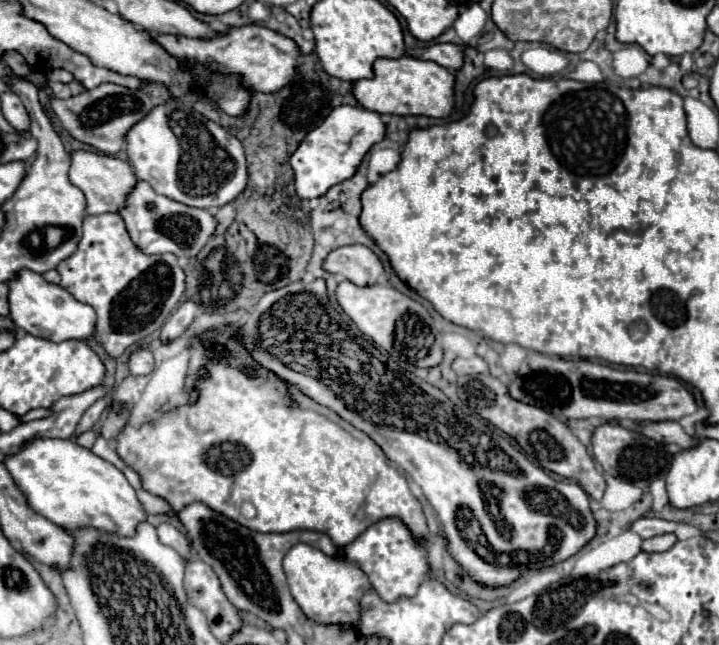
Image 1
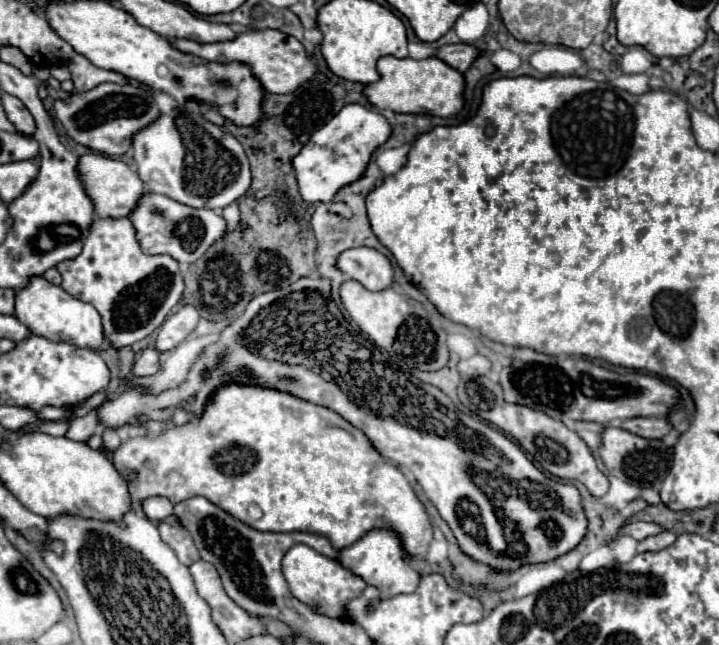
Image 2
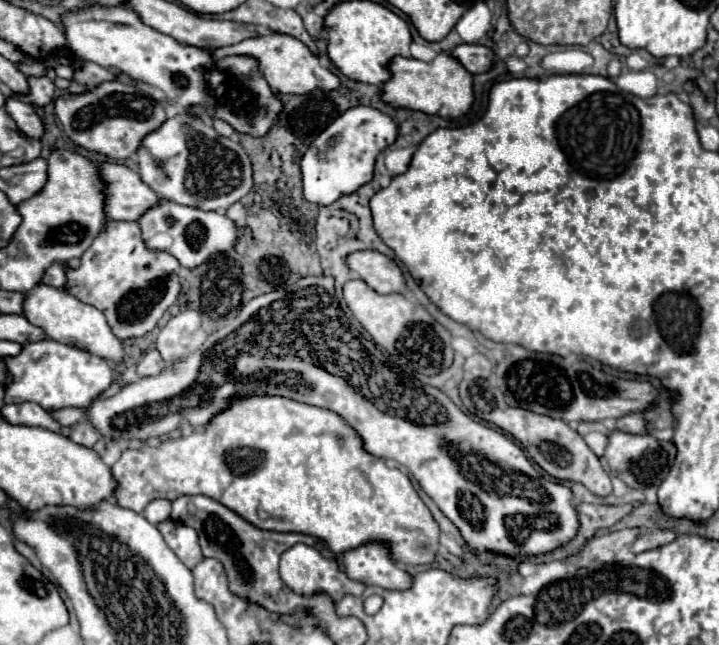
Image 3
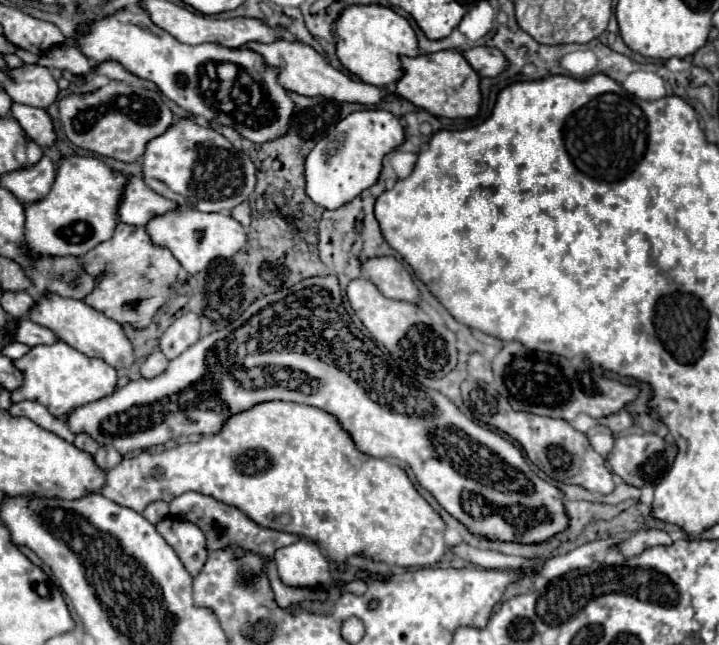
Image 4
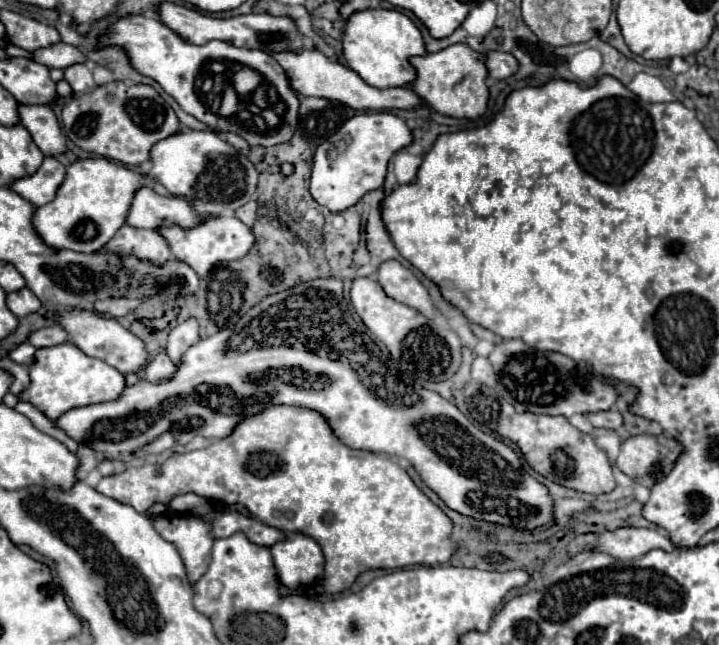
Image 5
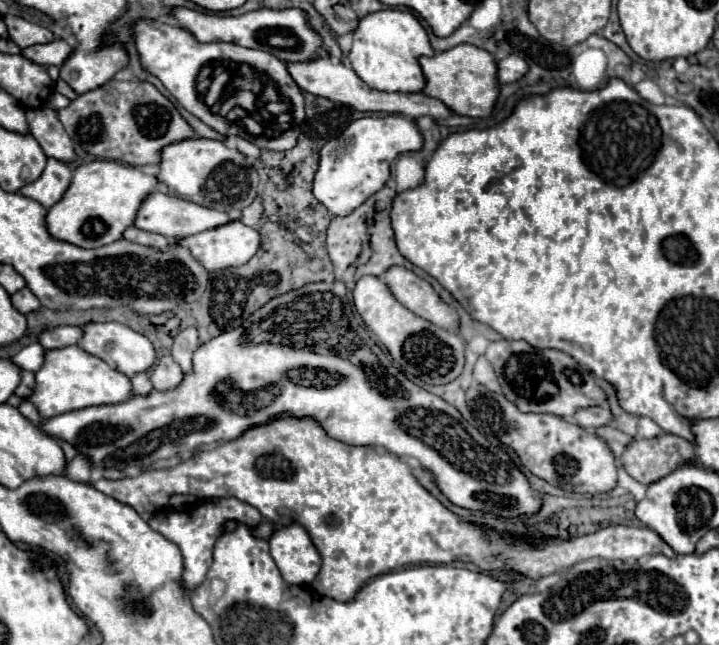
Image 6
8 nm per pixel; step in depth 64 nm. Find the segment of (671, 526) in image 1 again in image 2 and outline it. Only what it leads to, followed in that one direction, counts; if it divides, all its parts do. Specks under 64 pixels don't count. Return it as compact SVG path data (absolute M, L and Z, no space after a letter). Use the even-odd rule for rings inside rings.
M632 522L632 524L626 524L620 530L620 534L630 534L636 540L644 540L644 538L660 534L660 532L664 532L664 528L660 524L656 524L656 522Z

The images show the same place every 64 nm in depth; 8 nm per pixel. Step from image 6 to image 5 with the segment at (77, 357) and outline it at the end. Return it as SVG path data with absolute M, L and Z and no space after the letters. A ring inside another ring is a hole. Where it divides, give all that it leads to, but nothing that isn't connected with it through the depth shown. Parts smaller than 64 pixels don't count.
M64 342L62 346L38 348L34 354L34 362L28 364L28 372L30 386L22 394L18 394L18 400L36 404L52 420L60 418L62 414L78 406L114 400L126 386L122 372L118 372L116 368L108 366L98 358L86 356L70 342Z

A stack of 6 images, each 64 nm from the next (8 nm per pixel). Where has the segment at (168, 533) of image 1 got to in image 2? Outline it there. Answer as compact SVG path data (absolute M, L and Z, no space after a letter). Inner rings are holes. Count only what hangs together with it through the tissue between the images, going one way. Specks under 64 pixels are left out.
M160 522L158 530L160 530L160 538L176 552L176 556L182 564L190 566L192 562L196 562L200 558L190 532L184 530L182 526L174 526L170 522Z

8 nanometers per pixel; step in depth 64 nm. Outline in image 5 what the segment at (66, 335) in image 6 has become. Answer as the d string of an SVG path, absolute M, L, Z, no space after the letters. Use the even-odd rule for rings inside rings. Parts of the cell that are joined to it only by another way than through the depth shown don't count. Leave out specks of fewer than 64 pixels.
M46 326L40 330L34 330L28 334L28 342L36 348L46 348L46 346L56 346L66 342L68 336L60 326Z

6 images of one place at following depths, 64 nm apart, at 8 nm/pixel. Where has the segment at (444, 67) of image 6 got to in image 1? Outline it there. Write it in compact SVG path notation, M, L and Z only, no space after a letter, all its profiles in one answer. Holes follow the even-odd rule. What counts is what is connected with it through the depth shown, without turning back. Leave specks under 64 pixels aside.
M410 56L402 58L378 58L372 66L374 78L364 78L354 82L354 98L366 110L380 114L398 114L398 116L430 116L444 118L452 112L454 98L452 86L454 76L436 62L416 60Z

